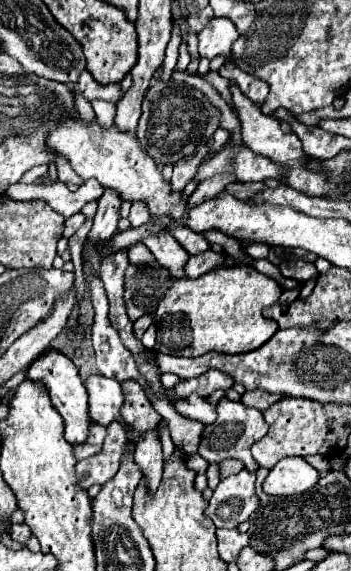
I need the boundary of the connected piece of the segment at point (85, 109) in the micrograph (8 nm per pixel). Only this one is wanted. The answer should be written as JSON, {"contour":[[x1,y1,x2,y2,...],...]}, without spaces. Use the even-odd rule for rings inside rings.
{"contour":[[74,83,70,89,74,91,75,94,75,101,76,101,76,108,78,108,80,117,85,120,86,122,89,122,95,118,95,112,90,104,89,101,84,99,80,93,79,85,78,83]]}

